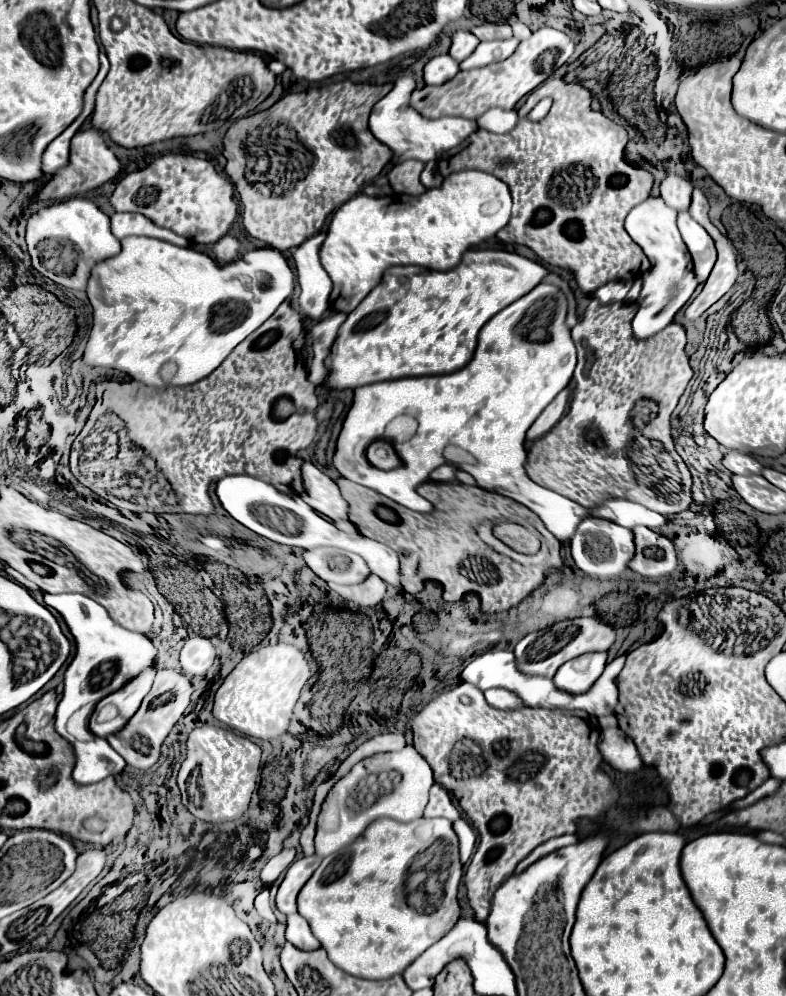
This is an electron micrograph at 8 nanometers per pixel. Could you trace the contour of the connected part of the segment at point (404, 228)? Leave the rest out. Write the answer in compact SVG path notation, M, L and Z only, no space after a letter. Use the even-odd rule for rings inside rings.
M484 171L452 173L450 177L444 179L440 187L428 189L418 197L396 195L396 193L388 197L368 197L364 193L358 193L334 213L328 227L328 235L320 249L320 263L330 275L334 285L330 293L332 309L344 315L352 313L356 305L360 305L360 301L380 283L382 273L388 267L420 265L434 271L448 271L456 267L462 259L462 253L468 247L478 245L488 237L494 237L508 223L510 209L512 209L512 199L508 185Z

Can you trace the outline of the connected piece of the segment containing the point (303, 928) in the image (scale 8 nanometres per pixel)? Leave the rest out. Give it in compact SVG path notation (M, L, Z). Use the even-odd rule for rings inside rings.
M288 915L286 939L298 949L320 949L320 941L314 937L308 921L300 915Z

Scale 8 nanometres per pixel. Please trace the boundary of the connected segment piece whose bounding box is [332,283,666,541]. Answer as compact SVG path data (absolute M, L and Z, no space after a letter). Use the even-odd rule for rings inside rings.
M540 283L496 313L480 329L476 353L464 369L450 375L396 379L358 387L336 439L336 453L332 459L336 471L412 511L430 513L434 507L417 493L417 487L428 481L428 475L436 467L456 465L470 473L478 487L510 497L534 511L560 541L572 539L578 523L590 515L628 529L634 529L636 525L646 525L654 531L660 529L666 519L644 505L622 497L608 497L602 505L584 509L578 503L536 485L524 471L526 431L544 407L570 383L576 367L576 347L564 319L564 293L554 285ZM406 413L418 419L420 427L412 439L402 443L402 465L392 471L380 471L366 461L366 447L384 437L384 429L394 417Z

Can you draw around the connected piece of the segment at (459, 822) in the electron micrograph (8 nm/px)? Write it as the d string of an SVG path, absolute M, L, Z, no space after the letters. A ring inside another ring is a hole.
M464 817L456 819L456 821L452 823L452 827L454 827L454 831L456 831L456 835L458 835L458 841L460 841L460 859L462 859L462 863L466 863L468 857L472 855L476 835L474 835L470 823L468 823Z

